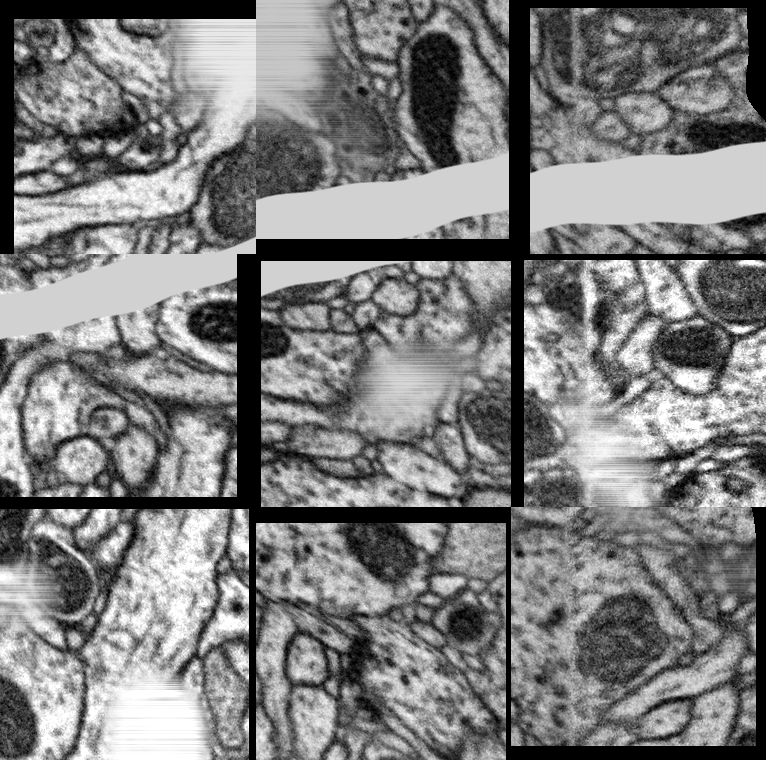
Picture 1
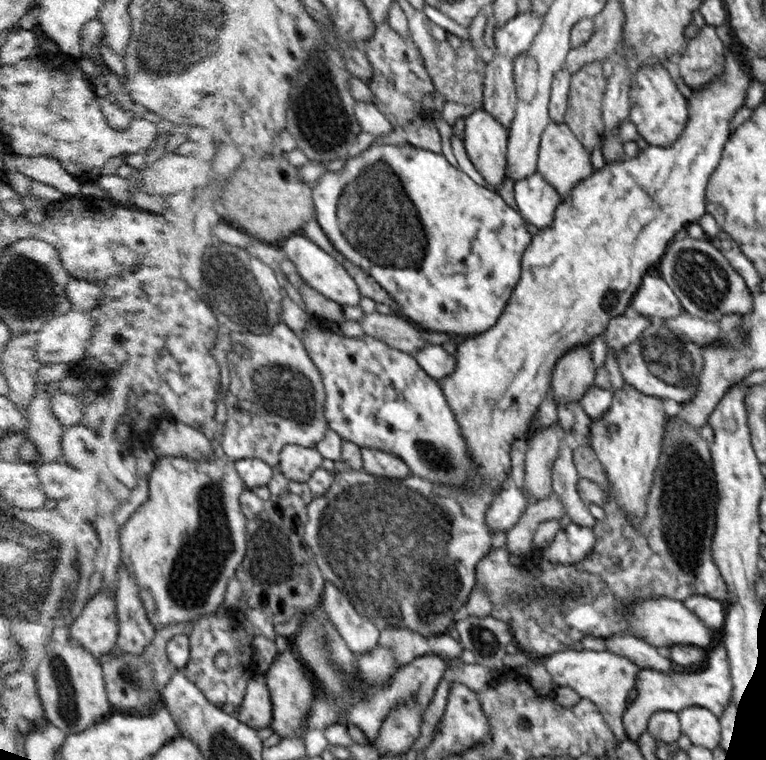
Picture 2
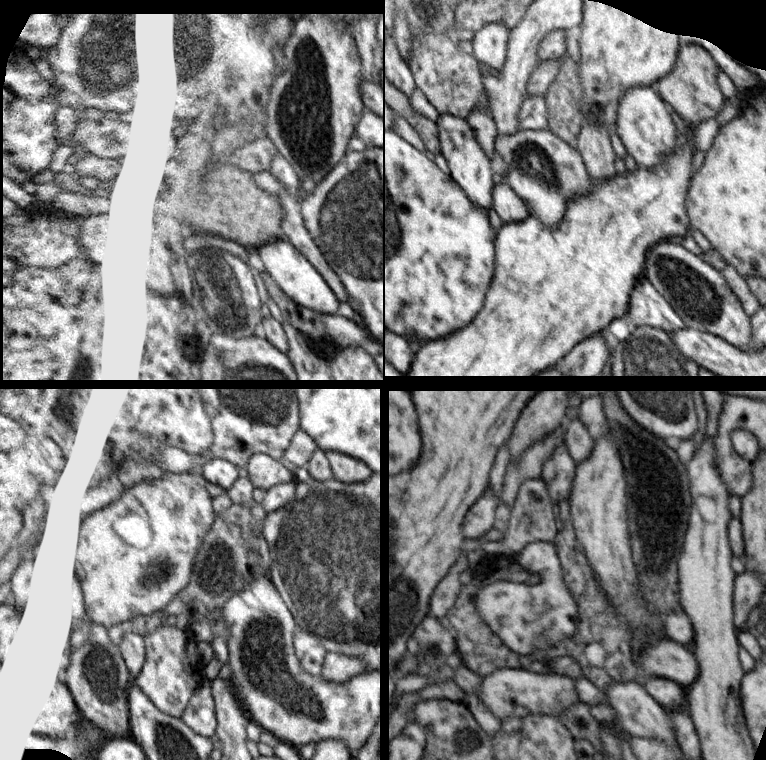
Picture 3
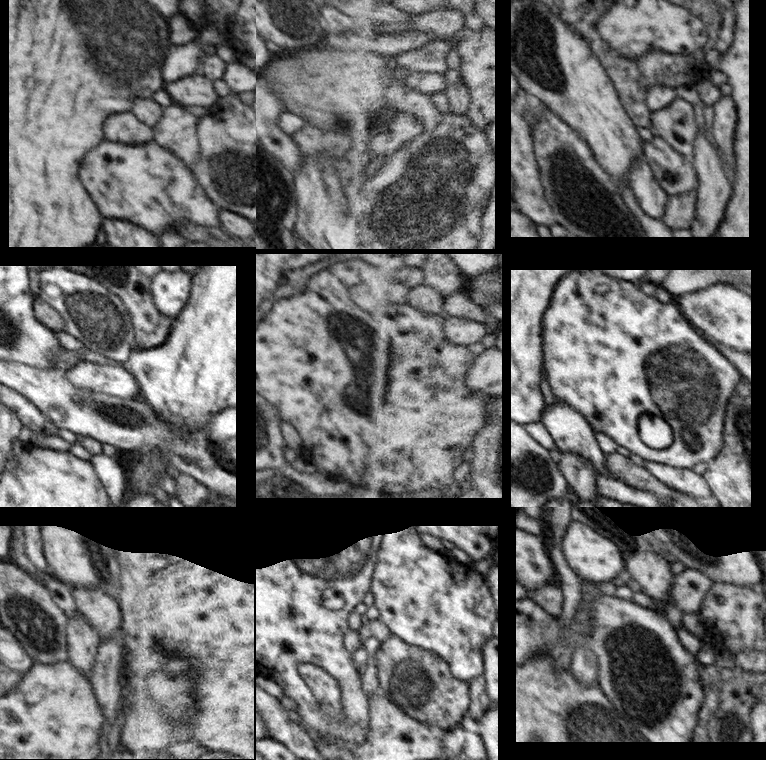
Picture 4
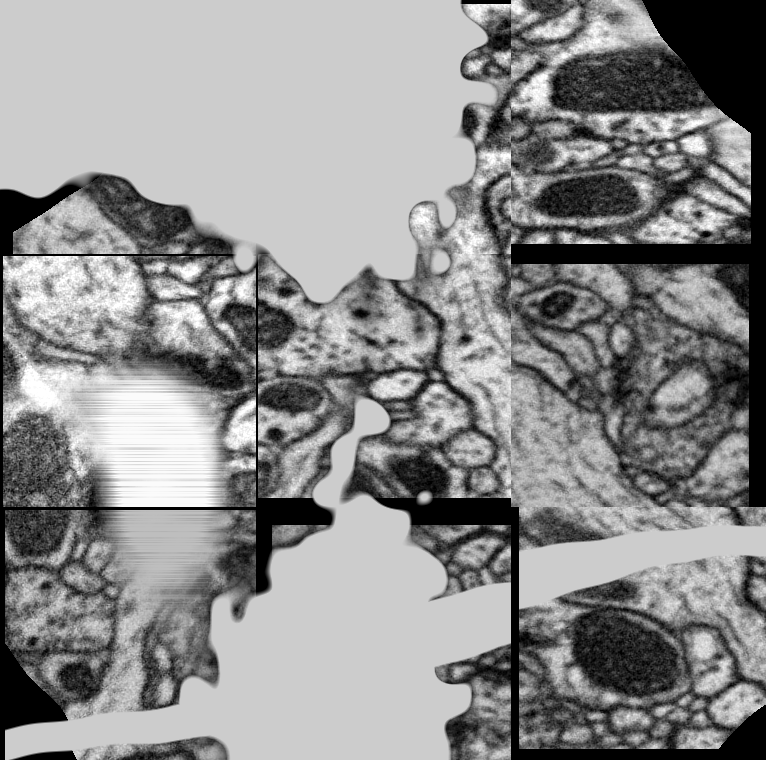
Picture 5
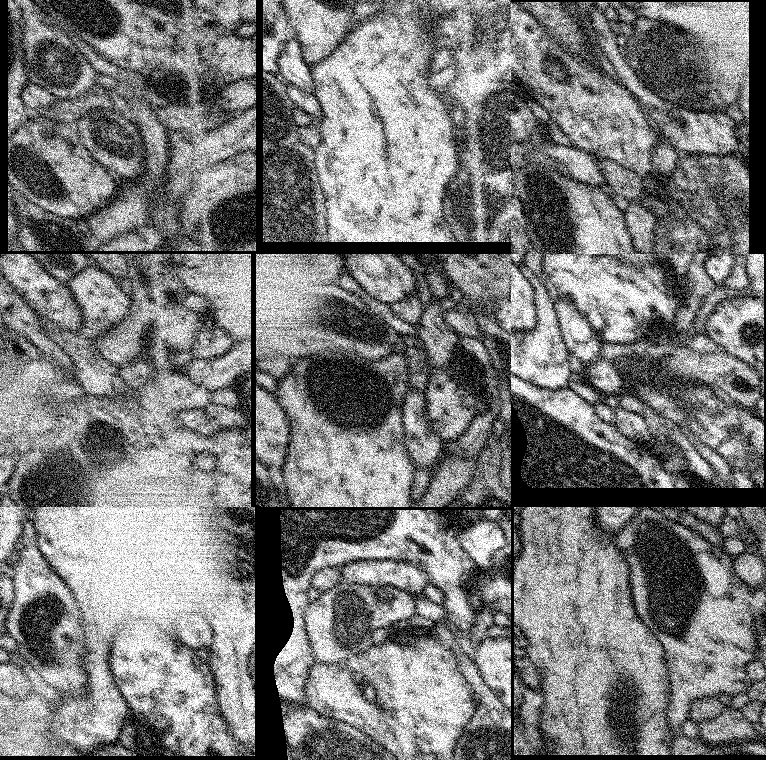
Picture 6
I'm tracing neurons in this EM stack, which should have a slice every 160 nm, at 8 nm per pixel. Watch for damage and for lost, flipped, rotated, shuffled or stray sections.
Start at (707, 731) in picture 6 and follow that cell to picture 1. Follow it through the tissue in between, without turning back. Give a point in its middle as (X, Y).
(399, 297)

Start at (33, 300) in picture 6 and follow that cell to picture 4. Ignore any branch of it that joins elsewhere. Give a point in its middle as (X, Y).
(8, 652)

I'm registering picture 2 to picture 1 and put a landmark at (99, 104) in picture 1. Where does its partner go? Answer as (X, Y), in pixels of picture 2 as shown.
(519, 697)

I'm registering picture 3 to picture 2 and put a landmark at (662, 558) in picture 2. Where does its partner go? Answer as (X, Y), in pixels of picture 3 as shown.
(629, 581)

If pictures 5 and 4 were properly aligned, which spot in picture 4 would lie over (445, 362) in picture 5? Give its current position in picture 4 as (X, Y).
(85, 223)

